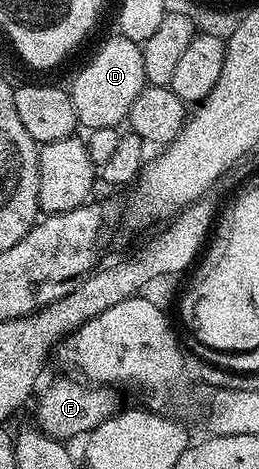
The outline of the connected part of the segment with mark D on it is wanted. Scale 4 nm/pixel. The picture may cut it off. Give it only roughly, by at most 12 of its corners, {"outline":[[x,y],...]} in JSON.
{"outline":[[114,34],[71,95],[85,130],[124,125],[146,86],[141,45]]}

